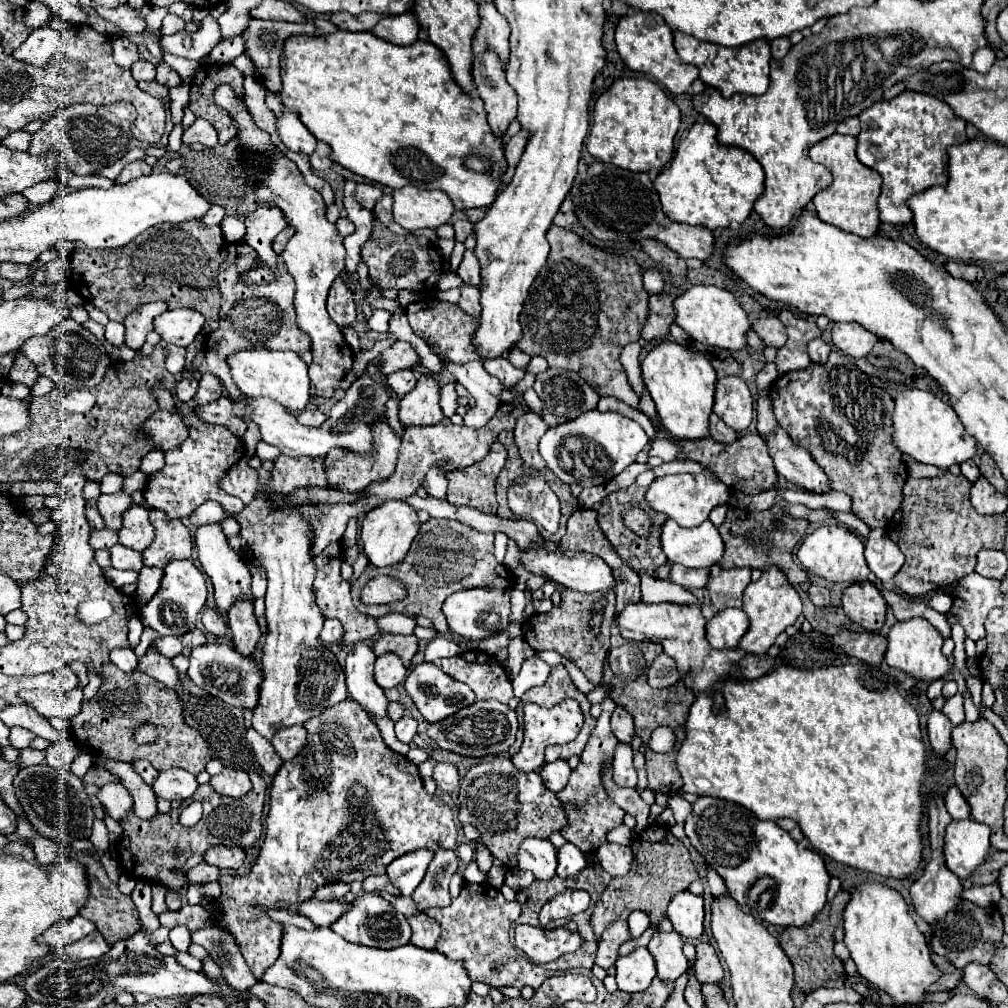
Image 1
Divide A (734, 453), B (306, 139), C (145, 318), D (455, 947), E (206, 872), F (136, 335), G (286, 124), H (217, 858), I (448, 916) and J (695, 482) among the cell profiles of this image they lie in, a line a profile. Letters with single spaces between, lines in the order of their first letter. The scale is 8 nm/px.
A
B G
C F
D I
E
H
J

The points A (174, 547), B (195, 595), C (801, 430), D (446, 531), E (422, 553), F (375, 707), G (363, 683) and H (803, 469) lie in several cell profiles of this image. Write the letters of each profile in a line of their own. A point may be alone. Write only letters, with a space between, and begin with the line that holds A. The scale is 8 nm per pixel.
A
B
C
D E
F G
H

